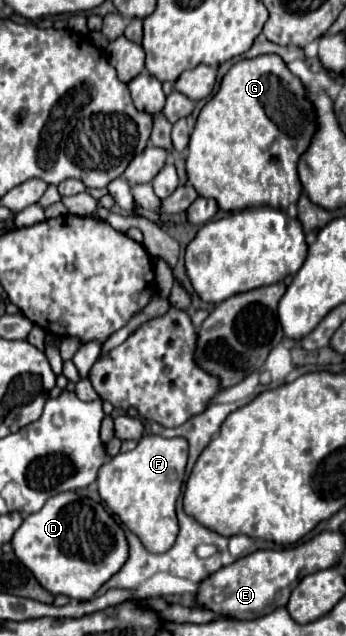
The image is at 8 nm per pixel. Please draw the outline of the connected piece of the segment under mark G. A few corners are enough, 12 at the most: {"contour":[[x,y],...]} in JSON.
{"contour":[[280,56],[236,62],[186,174],[220,210],[286,210],[316,132]]}

